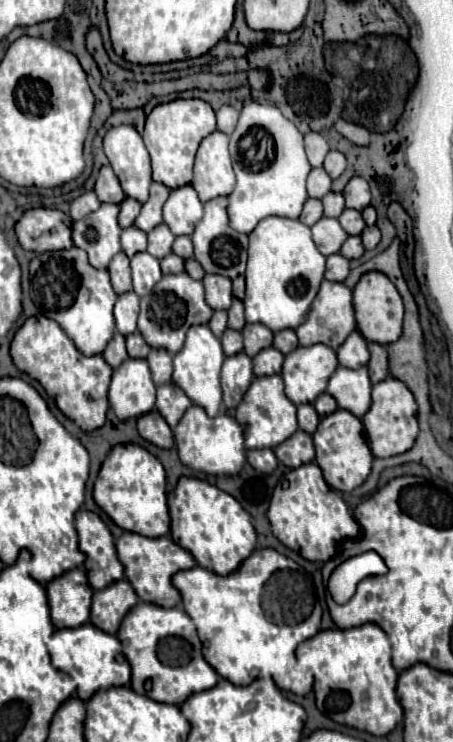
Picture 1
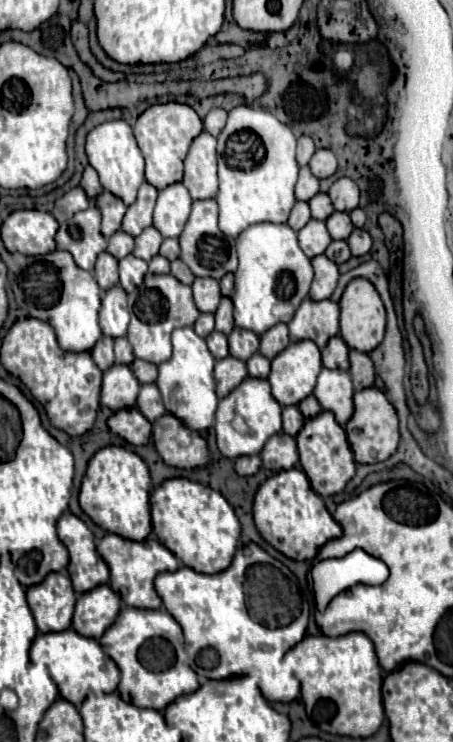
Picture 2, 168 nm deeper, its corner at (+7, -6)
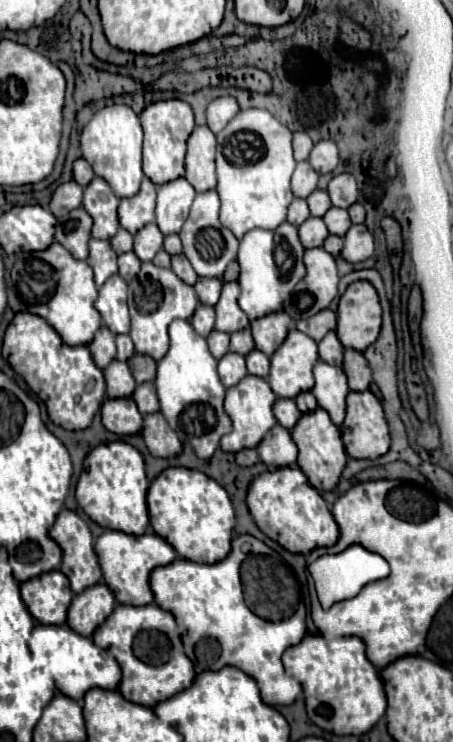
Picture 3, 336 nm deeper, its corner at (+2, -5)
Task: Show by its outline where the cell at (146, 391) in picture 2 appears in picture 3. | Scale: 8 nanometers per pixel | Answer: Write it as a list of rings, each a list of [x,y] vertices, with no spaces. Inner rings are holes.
[[[143,382],[137,386],[137,390],[133,392],[133,400],[139,408],[141,414],[153,414],[159,410],[159,400],[157,400],[157,390],[153,386],[153,382]]]

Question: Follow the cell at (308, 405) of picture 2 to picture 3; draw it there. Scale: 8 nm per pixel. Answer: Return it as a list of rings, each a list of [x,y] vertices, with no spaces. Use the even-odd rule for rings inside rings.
[[[303,392],[303,394],[299,394],[299,396],[295,398],[295,402],[297,402],[297,408],[299,408],[303,414],[309,414],[309,412],[317,410],[317,400],[313,398],[311,392]]]

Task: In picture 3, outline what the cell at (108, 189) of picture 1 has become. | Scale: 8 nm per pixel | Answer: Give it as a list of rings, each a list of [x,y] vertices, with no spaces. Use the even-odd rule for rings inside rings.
[[[79,158],[79,160],[75,160],[75,164],[73,164],[73,178],[75,178],[75,182],[77,182],[79,186],[85,188],[85,186],[95,178],[95,172],[93,172],[93,168],[89,166],[87,160]]]

